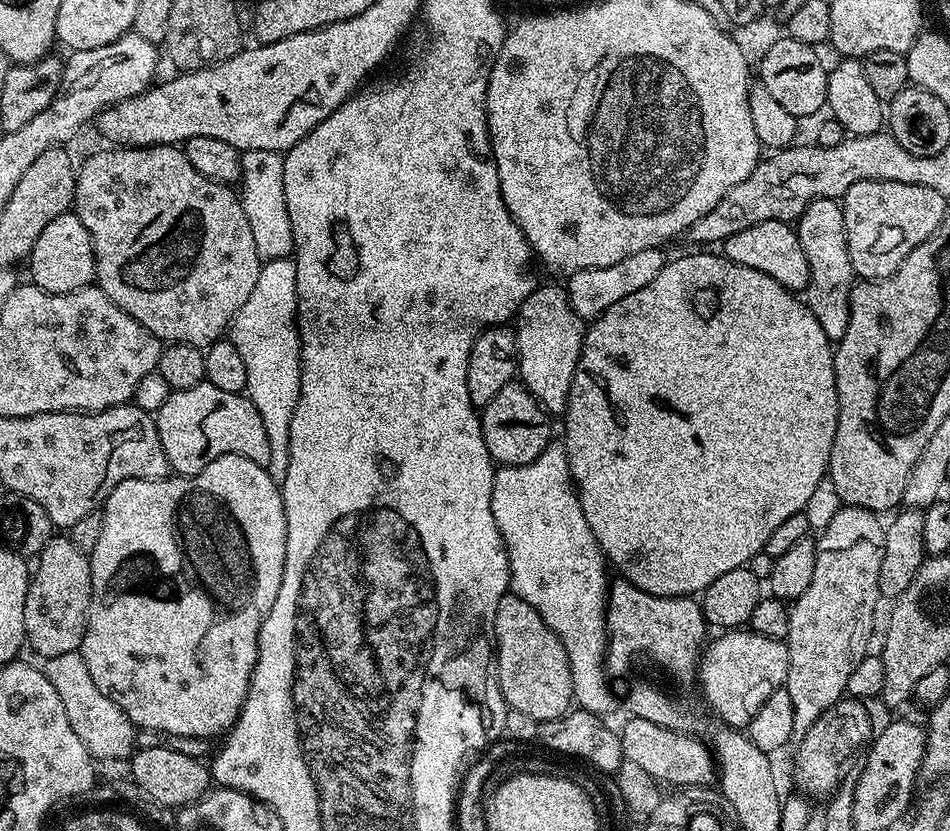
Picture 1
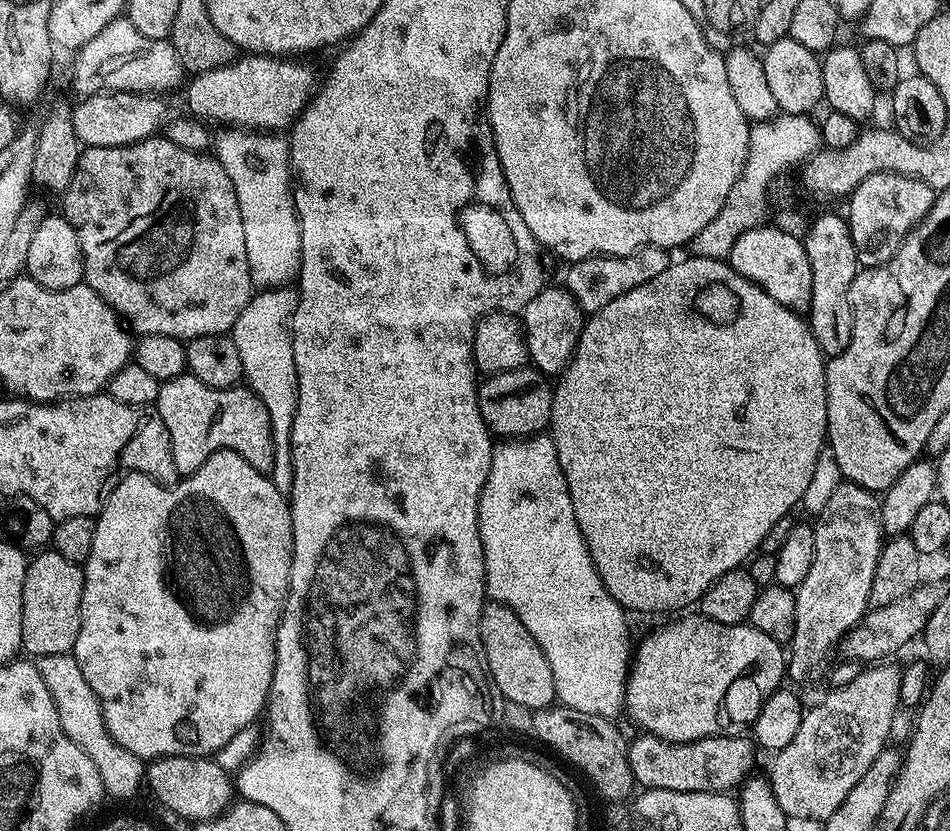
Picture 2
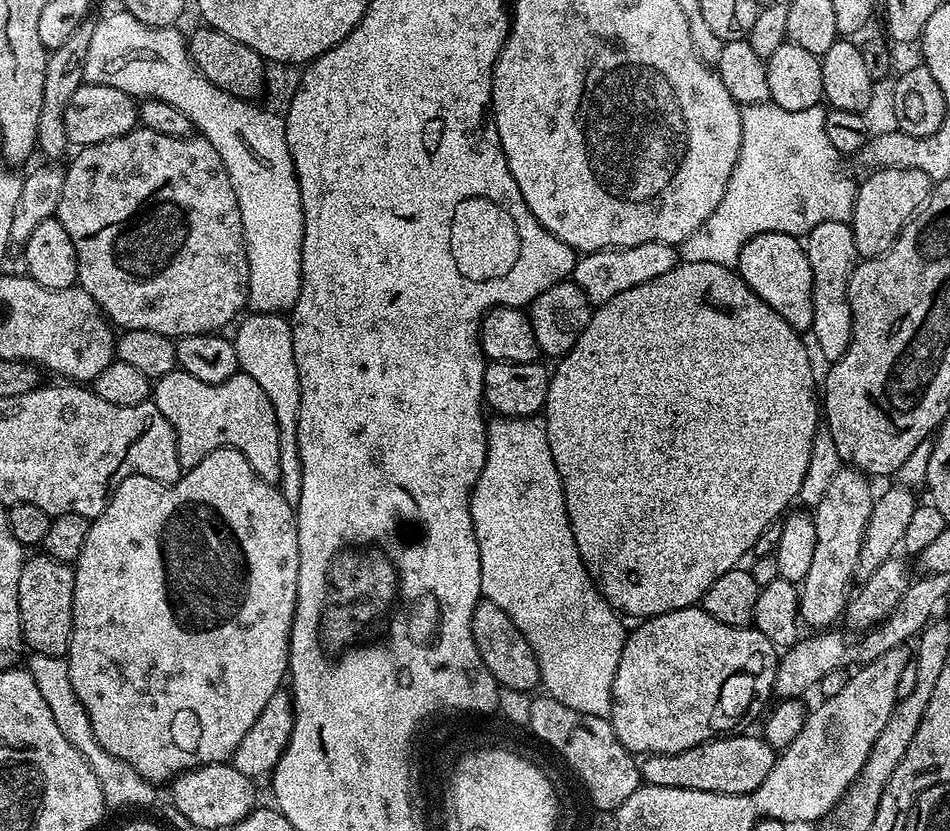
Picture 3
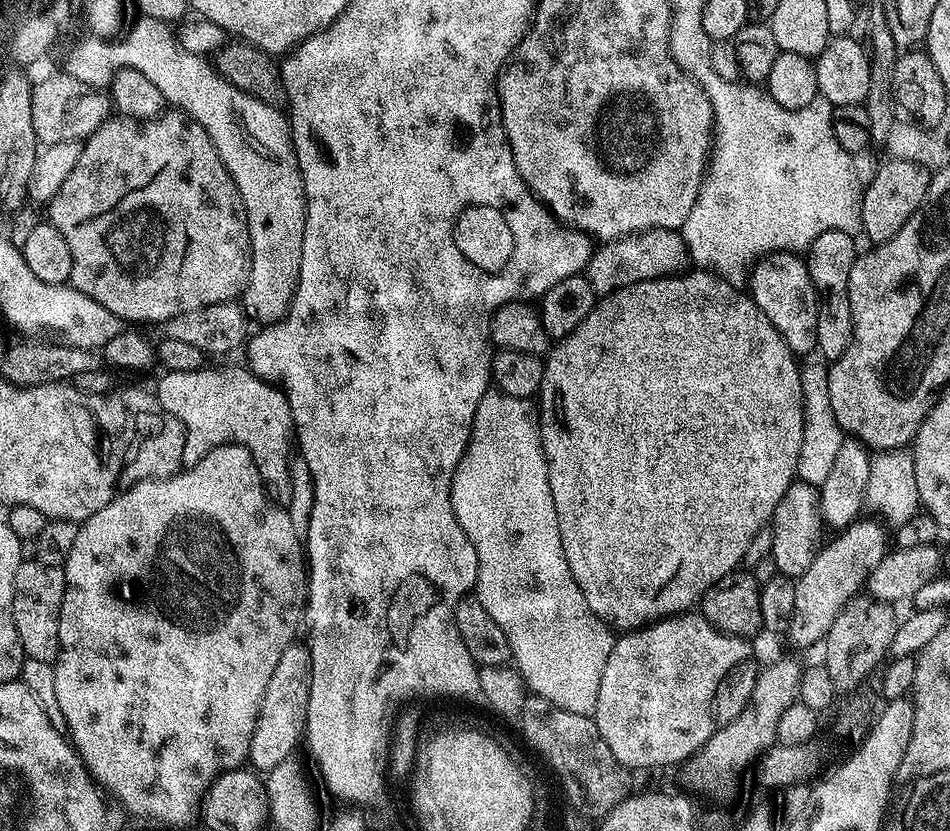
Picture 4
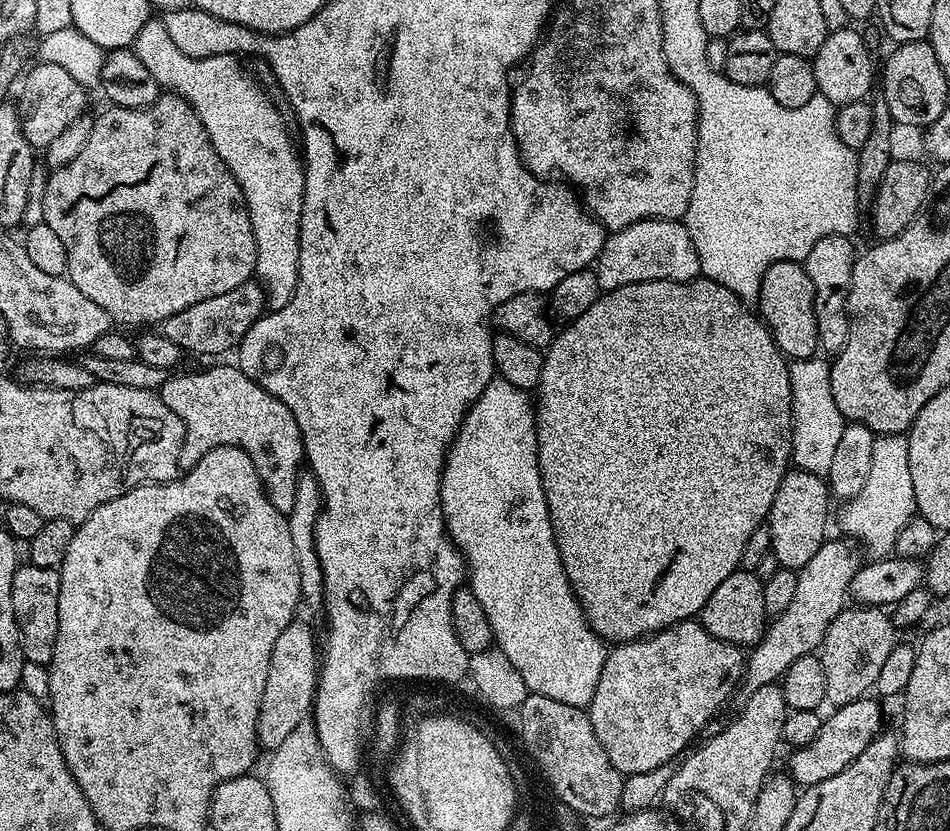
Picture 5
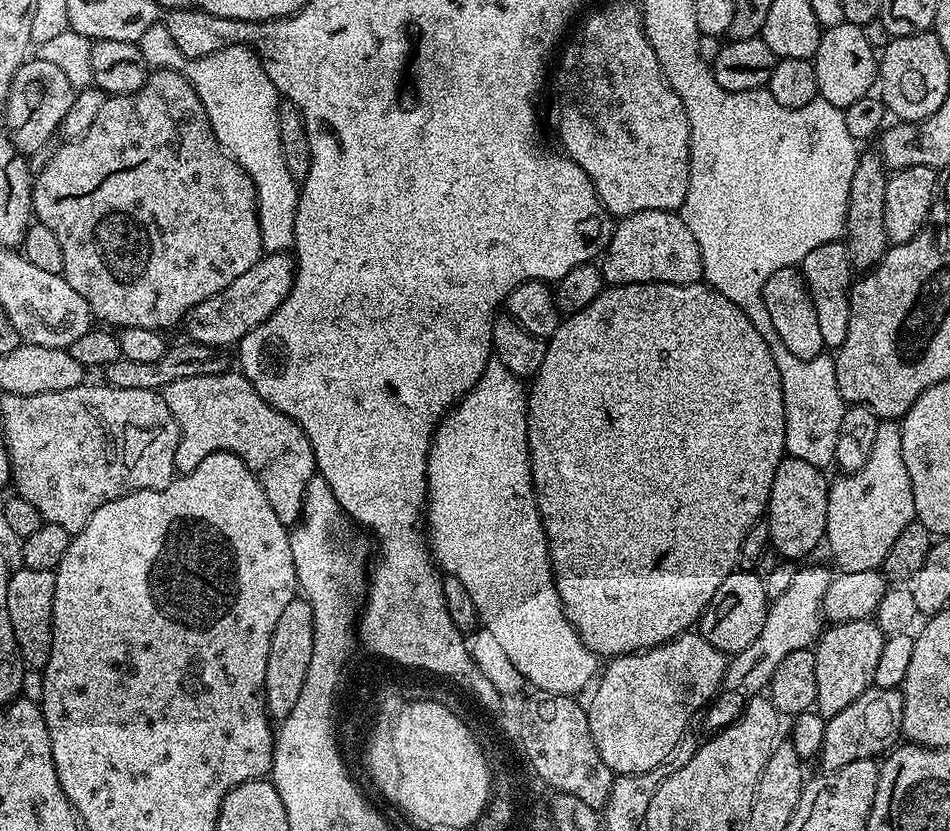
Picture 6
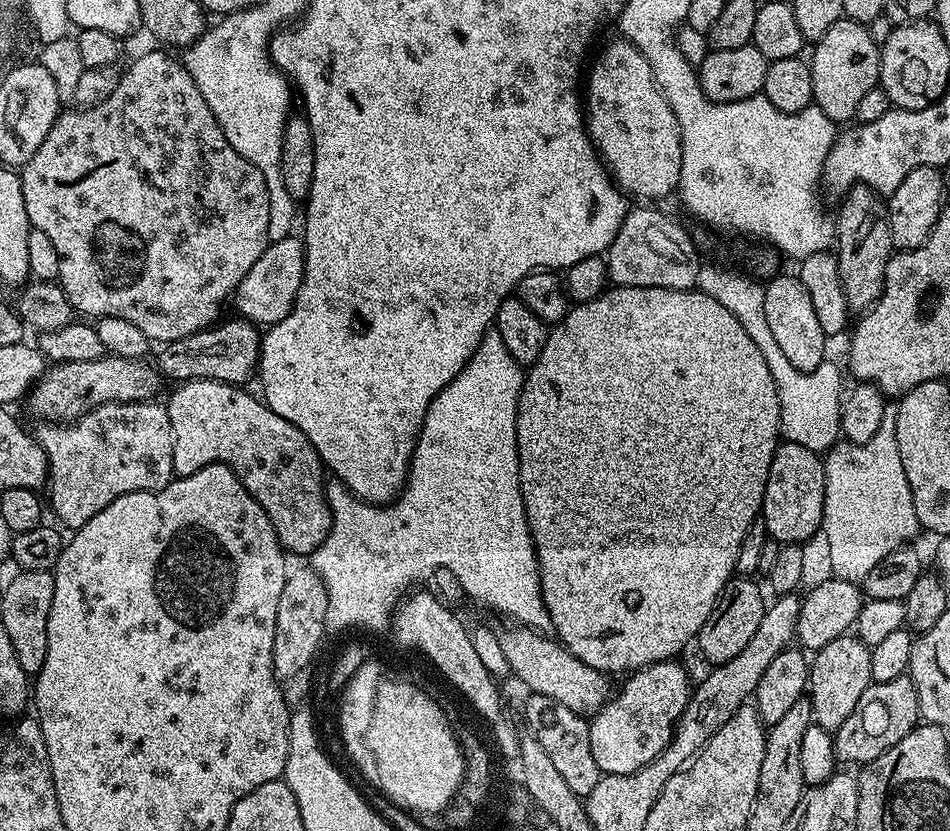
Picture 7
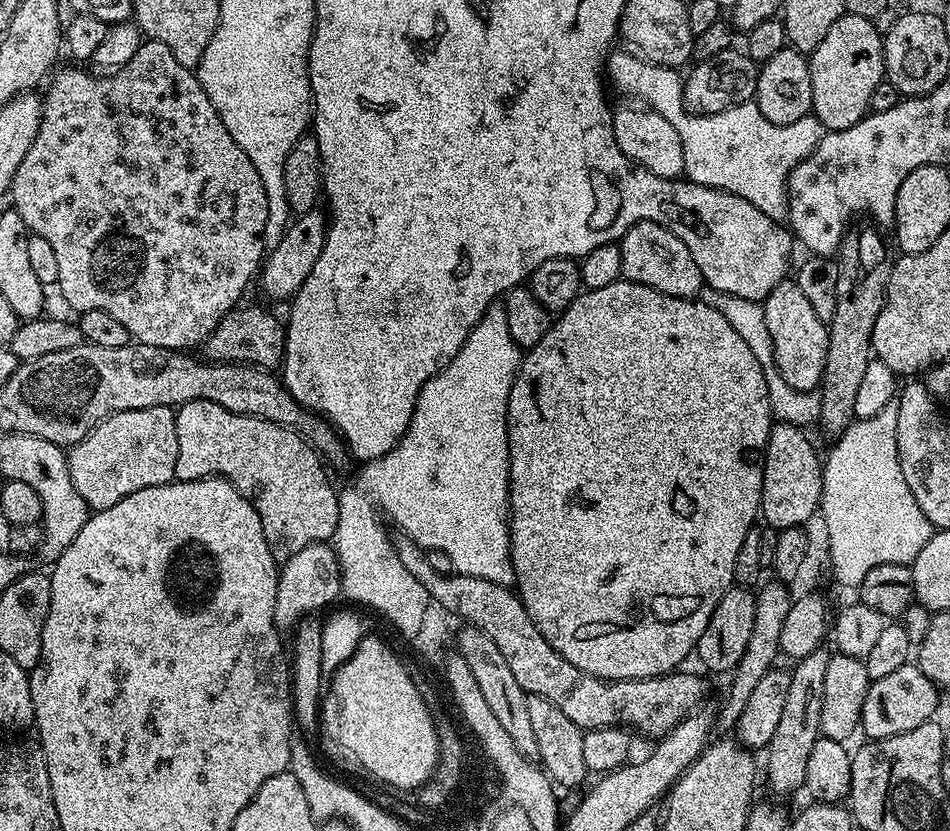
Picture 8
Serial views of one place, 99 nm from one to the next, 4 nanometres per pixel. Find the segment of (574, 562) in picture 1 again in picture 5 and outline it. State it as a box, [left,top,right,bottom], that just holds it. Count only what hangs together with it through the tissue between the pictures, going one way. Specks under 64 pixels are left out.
[440,378,606,709]

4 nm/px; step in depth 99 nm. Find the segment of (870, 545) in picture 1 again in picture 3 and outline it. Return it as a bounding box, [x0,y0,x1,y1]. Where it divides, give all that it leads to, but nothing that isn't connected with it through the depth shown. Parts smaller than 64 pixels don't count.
[800,466,874,630]

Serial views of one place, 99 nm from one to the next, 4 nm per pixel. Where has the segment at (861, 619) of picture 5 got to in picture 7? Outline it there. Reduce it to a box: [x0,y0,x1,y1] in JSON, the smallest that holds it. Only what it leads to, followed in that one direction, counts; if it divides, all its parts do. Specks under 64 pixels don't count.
[806,634,871,733]

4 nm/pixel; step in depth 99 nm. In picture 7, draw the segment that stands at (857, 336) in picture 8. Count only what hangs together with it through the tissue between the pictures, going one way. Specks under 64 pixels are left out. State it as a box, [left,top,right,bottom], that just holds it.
[834,184,894,314]

